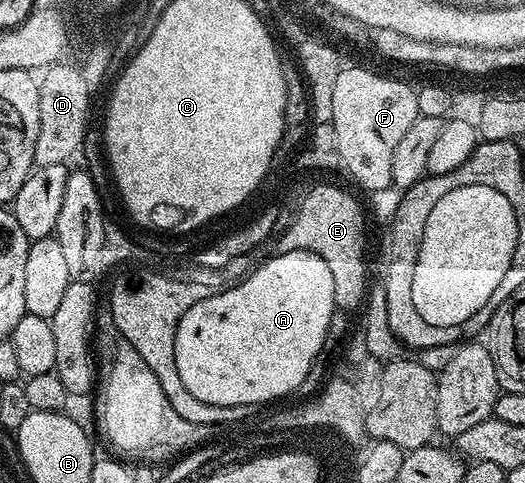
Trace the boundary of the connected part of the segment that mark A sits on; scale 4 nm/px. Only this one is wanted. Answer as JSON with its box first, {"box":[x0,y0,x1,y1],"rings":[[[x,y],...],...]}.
{"box":[175,249,335,407],"rings":[[[290,249],[282,255],[274,255],[263,264],[254,266],[246,274],[245,278],[238,281],[234,287],[227,287],[225,290],[199,301],[183,313],[183,317],[177,326],[175,333],[175,365],[179,369],[179,377],[183,377],[183,385],[191,389],[199,401],[207,401],[211,405],[220,407],[247,406],[249,404],[272,404],[284,395],[289,395],[293,390],[300,388],[305,382],[307,373],[314,370],[317,354],[324,352],[325,339],[328,337],[328,323],[335,312],[335,281],[331,281],[331,269],[327,269],[327,261],[323,257],[315,257],[310,251],[294,251]]]}

